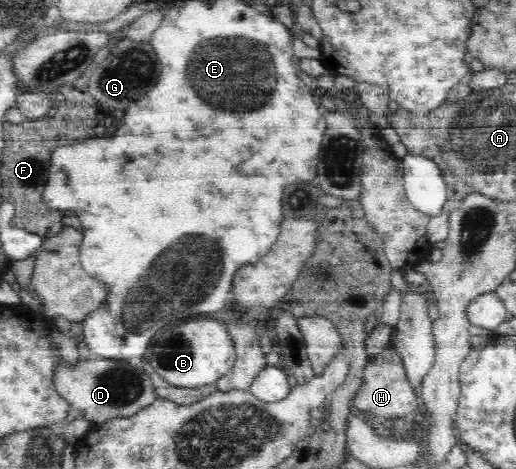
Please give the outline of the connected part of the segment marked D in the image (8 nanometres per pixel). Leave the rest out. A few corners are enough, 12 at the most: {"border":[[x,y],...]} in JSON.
{"border":[[61,358],[52,385],[91,426],[159,397],[128,360]]}

